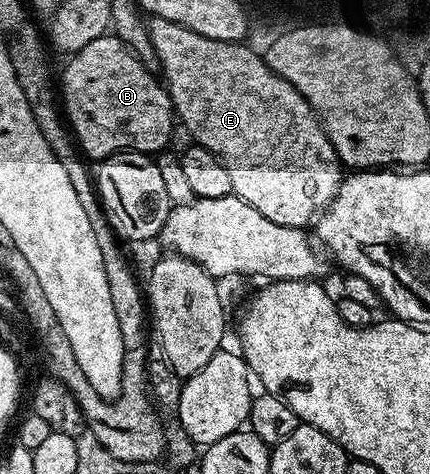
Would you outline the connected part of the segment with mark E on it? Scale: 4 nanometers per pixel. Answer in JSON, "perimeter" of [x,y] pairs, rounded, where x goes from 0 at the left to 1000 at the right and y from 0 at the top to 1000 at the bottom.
{"perimeter":[[[351,34],[344,44],[344,59],[349,80],[353,82],[353,99],[367,118],[372,154],[381,165],[381,177],[395,198],[395,217],[405,226],[412,253],[428,268],[437,268],[437,276],[449,285],[458,304],[500,323],[521,344],[521,352],[530,361],[530,371],[540,378],[540,395],[544,397],[542,414],[567,420],[567,428],[595,437],[595,445],[605,445],[605,454],[633,462],[633,470],[651,470],[660,479],[688,479],[691,483],[719,477],[719,466],[723,464],[723,473],[747,451],[749,443],[765,432],[770,420],[781,411],[781,403],[791,395],[800,371],[800,357],[788,342],[786,323],[758,289],[758,276],[749,270],[749,257],[730,245],[730,232],[723,230],[721,219],[693,198],[688,184],[679,184],[679,175],[663,171],[649,154],[630,150],[616,127],[602,114],[598,120],[572,97],[572,91],[484,82],[437,57],[412,53],[379,36]]]}

